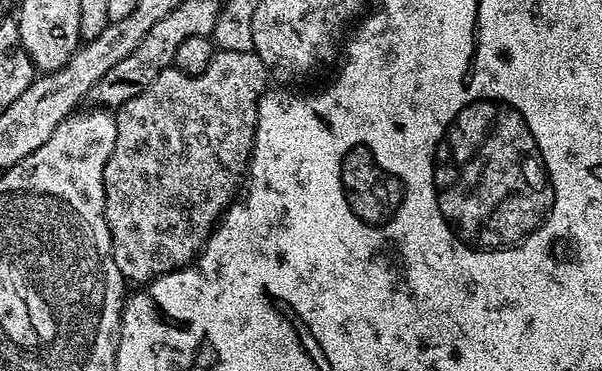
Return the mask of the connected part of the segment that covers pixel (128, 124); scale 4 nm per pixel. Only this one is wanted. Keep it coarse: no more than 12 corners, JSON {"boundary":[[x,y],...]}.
{"boundary":[[218,50],[117,109],[112,258],[186,267],[250,167],[266,63]]}

